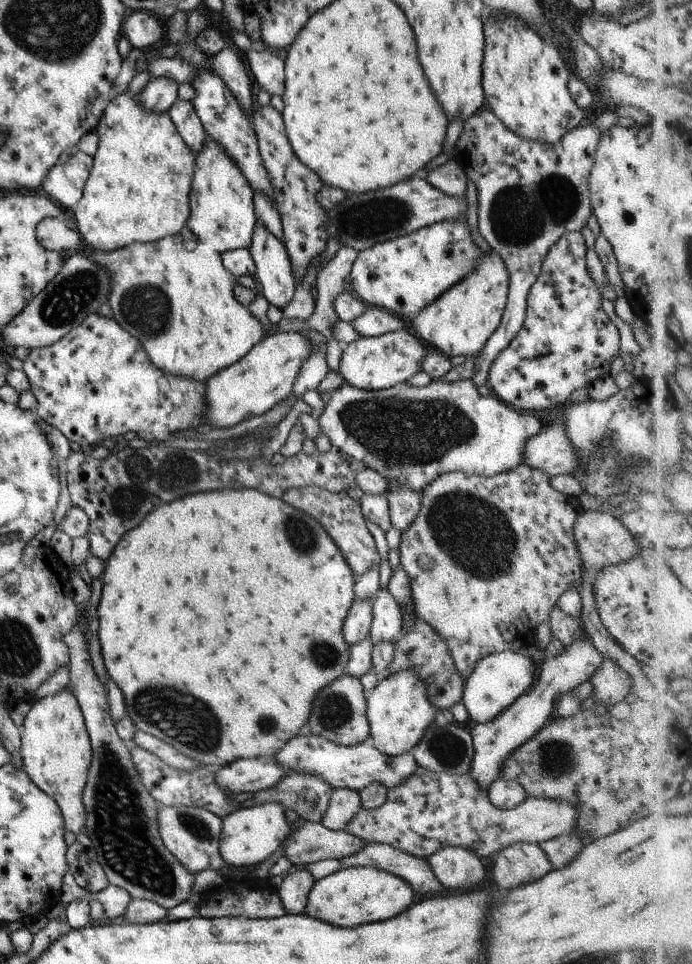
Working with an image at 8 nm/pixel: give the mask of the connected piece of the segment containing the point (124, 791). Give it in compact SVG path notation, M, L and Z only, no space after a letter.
M73 570L69 571L68 578L72 588L72 599L79 612L72 629L62 638L62 642L68 648L70 667L67 688L72 690L80 706L92 748L92 757L82 790L86 835L92 842L96 859L109 885L126 890L131 899L153 901L167 911L188 898L192 892L191 885L195 874L190 873L160 840L156 825L159 804L141 784L131 762L130 752L115 733L108 711L106 683L99 680L91 667L84 633L86 614L81 611L88 603L90 586Z

